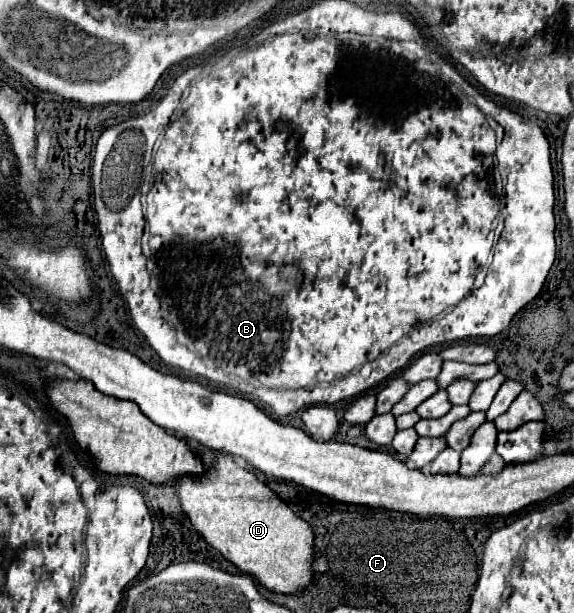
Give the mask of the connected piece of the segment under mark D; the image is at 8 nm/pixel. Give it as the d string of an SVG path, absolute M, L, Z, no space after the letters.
M197 449L197 455L201 457L205 465L205 473L201 475L181 475L175 479L175 491L181 501L183 513L189 517L193 529L211 545L215 547L227 561L231 561L237 569L241 569L247 575L257 577L257 581L275 593L295 593L297 589L303 589L307 583L311 583L313 569L313 531L311 527L297 517L289 505L273 493L265 483L261 483L255 473L239 467L231 455L223 451L211 451L211 449Z

